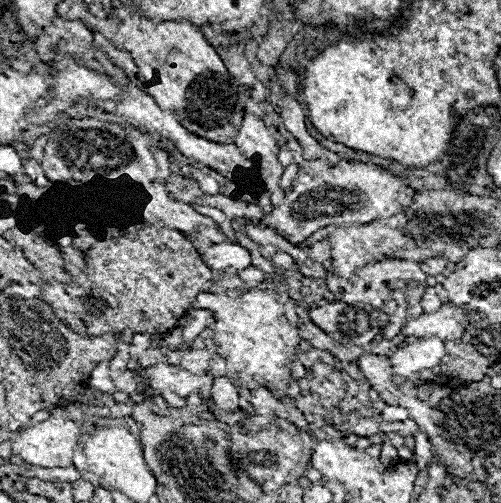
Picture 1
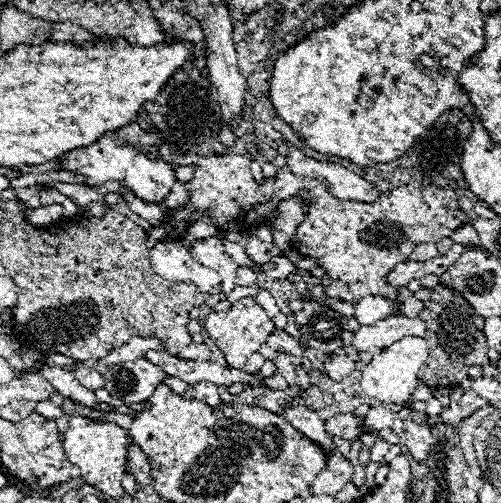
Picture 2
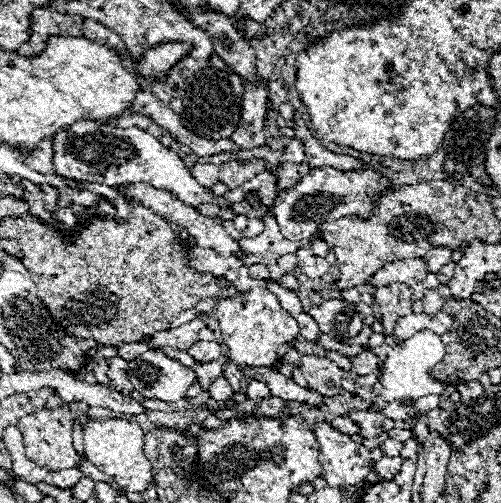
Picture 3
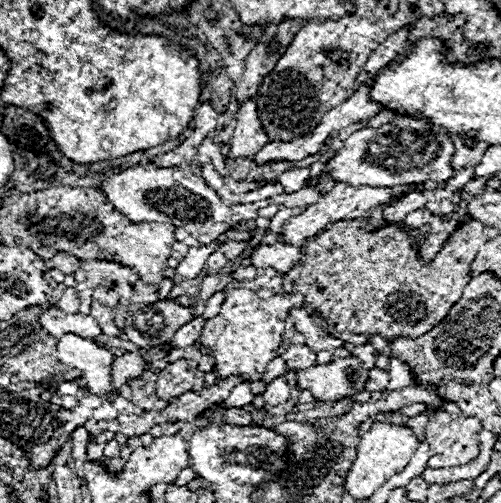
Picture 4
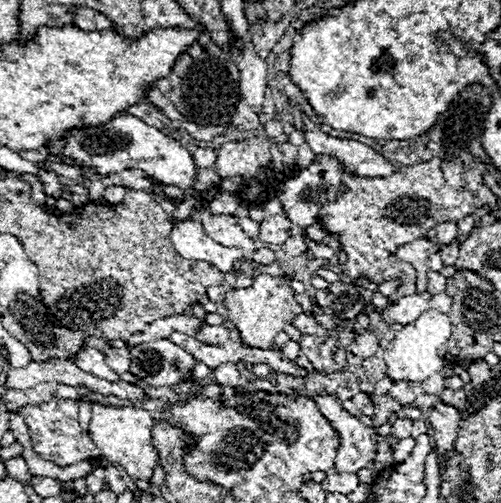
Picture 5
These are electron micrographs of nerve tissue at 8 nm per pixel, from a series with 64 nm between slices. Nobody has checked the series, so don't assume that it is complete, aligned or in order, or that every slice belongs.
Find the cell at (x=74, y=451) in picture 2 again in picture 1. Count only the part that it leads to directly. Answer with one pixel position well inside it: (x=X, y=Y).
(x=113, y=456)

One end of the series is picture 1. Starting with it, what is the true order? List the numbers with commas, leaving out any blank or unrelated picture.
1, 4, 3, 5, 2

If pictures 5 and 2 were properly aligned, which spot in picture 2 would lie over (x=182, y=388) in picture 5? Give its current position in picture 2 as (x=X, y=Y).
(x=159, y=409)

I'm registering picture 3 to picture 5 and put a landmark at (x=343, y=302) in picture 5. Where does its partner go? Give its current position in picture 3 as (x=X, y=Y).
(x=338, y=318)

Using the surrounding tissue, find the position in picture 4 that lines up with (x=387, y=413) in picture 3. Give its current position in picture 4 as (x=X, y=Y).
(x=113, y=413)

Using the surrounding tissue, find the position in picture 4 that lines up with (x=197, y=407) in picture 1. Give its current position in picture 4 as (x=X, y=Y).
(x=303, y=407)

